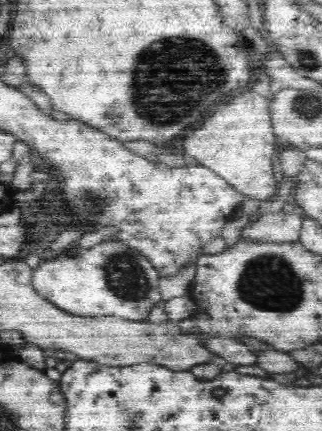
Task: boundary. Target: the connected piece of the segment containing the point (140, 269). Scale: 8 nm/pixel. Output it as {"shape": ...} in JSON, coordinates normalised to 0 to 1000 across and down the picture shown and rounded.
{"shape":[[[351,550],[261,578],[220,561],[196,585],[127,599],[90,640],[115,682],[196,719],[227,729],[357,731],[413,745],[457,742],[469,715],[500,696],[494,645],[500,633],[422,571]]]}

